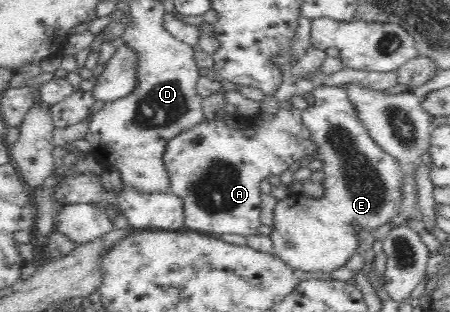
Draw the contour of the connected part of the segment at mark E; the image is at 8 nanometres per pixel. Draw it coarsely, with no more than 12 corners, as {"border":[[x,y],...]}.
{"border":[[347,90],[301,111],[321,199],[278,201],[272,253],[333,273],[396,220],[403,172]]}

